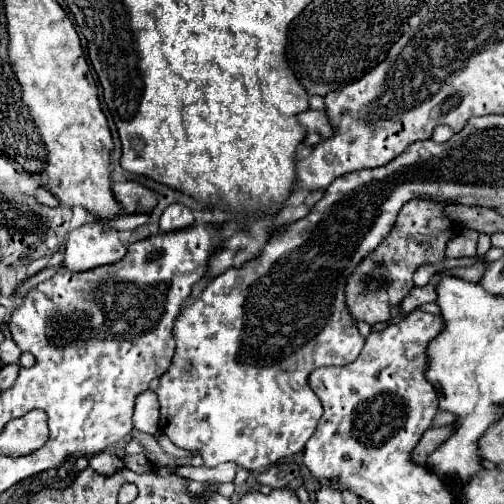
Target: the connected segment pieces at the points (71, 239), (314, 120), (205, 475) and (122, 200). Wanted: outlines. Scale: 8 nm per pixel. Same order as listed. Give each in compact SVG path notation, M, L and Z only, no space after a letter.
M91 222L69 232L63 266L73 272L83 272L119 262L125 254L127 248L119 240L119 232L115 228L105 228L99 222Z
M317 110L301 112L299 122L307 128L307 138L301 144L301 150L309 150L309 148L317 146L319 142L329 140L335 134L335 130L333 130L333 126L331 126L325 112L317 112Z
M219 464L215 468L197 468L197 466L185 466L189 470L181 470L179 474L185 476L185 478L191 478L191 480L201 480L201 482L213 482L213 484L219 484L219 482L233 482L235 478L235 470L237 470L237 464Z
M113 182L111 190L123 214L147 214L157 204L157 196L139 182Z

